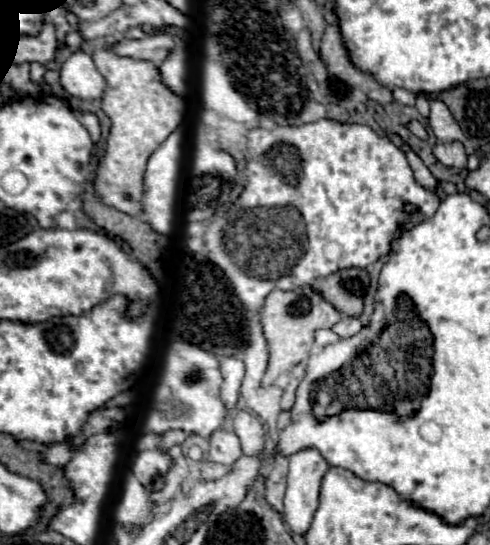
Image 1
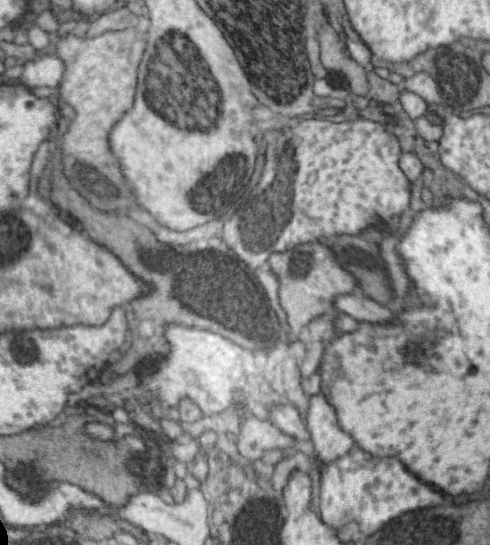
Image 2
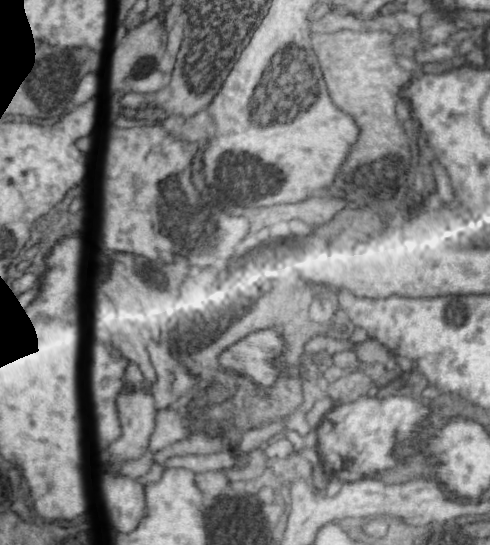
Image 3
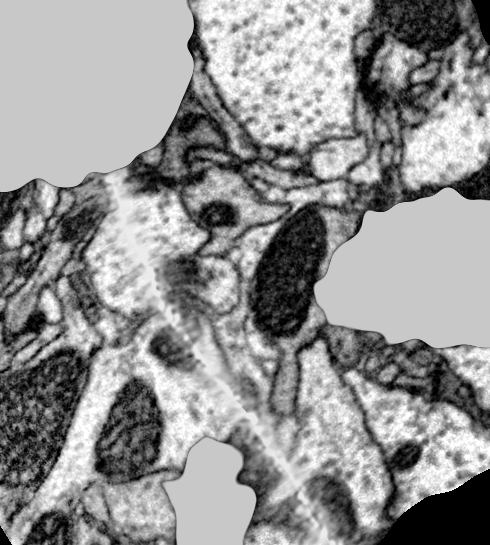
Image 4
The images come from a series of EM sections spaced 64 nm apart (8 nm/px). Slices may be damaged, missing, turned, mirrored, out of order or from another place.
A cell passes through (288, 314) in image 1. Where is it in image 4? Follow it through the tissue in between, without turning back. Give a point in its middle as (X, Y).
(222, 198)

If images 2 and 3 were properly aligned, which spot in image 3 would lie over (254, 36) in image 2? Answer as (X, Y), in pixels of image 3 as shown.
(226, 31)

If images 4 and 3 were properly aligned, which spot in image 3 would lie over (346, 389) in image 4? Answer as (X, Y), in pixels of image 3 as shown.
(352, 292)

